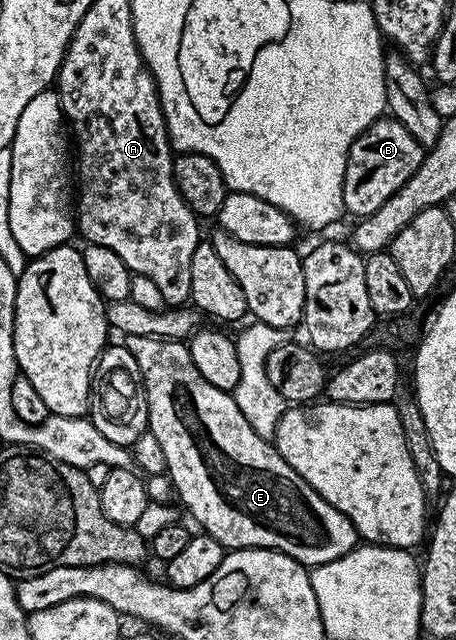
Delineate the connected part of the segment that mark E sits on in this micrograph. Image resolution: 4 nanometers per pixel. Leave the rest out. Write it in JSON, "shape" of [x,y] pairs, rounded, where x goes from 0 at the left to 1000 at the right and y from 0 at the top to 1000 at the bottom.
{"shape":[[[274,525],[272,539],[281,544],[281,550],[289,550],[289,556],[298,556],[298,569],[307,569],[311,605],[320,609],[316,641],[325,648],[325,672],[327,677],[342,681],[342,688],[351,688],[351,700],[360,700],[360,719],[364,720],[379,770],[386,778],[393,778],[408,789],[410,800],[443,820],[436,823],[450,833],[463,834],[489,856],[502,856],[504,859],[546,859],[550,856],[559,859],[610,859],[616,866],[640,869],[673,888],[708,884],[728,875],[752,872],[765,859],[774,859],[787,852],[789,842],[779,822],[761,813],[754,803],[743,800],[739,791],[728,789],[719,781],[711,781],[711,775],[702,775],[702,769],[693,769],[632,727],[623,719],[623,713],[614,713],[614,706],[599,689],[572,684],[557,673],[553,663],[544,663],[544,656],[535,656],[535,644],[526,644],[511,614],[456,600],[456,594],[447,594],[447,588],[439,588],[439,581],[421,569],[417,542],[406,533],[371,528],[327,528],[325,525]]]}

